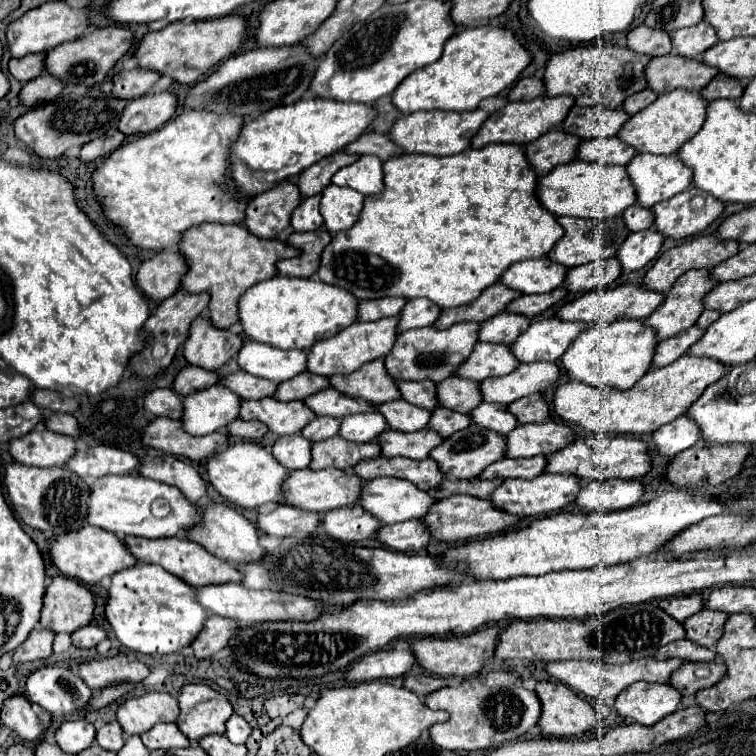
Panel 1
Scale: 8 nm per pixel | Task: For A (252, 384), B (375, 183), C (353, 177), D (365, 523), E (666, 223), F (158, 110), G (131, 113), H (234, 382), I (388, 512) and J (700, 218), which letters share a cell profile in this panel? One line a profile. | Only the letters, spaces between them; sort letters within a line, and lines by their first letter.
A H
B C
D
E J
F G
I

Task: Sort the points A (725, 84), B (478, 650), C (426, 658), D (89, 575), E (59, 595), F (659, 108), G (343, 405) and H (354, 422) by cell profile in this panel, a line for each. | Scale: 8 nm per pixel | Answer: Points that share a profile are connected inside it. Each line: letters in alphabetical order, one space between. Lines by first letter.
A
B C
D
E
F
G
H

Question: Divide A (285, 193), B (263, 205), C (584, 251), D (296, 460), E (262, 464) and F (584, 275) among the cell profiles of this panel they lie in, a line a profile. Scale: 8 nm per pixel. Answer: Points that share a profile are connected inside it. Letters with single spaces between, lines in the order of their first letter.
A B
C
D
E
F

